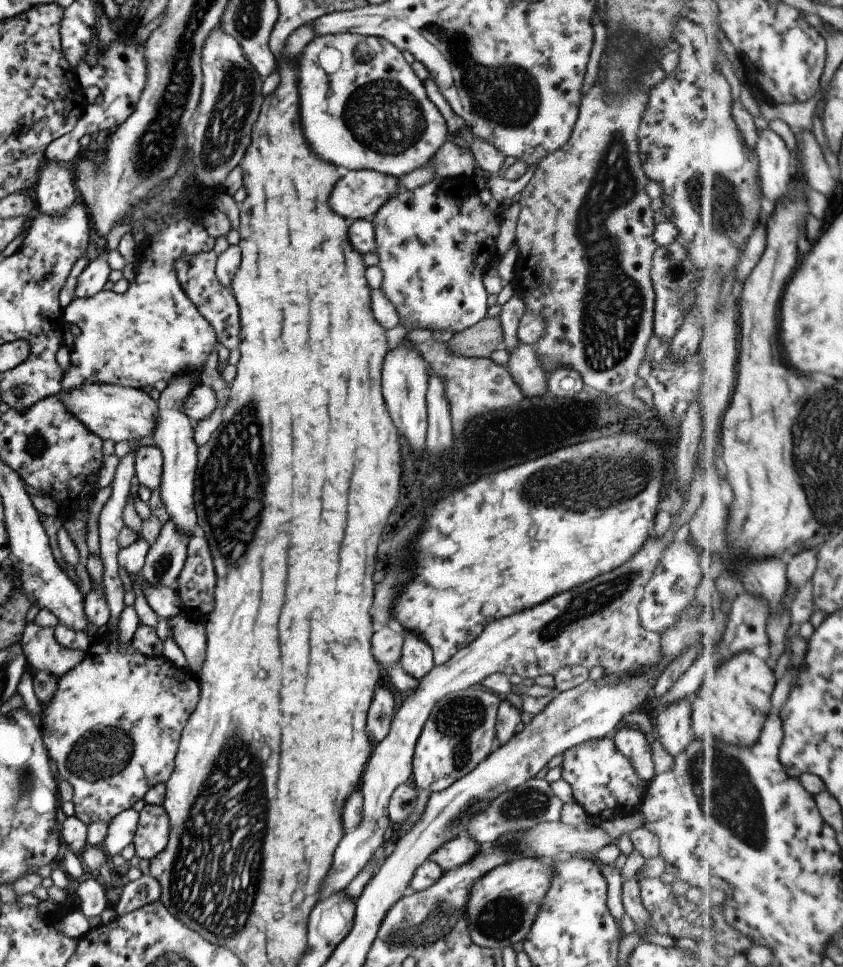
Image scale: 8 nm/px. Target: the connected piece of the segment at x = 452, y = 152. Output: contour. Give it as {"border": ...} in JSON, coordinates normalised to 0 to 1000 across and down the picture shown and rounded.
{"border":[[[528,146],[504,172],[514,172],[514,178],[521,184],[540,185],[559,182],[563,170],[553,152],[544,153],[536,146]]]}

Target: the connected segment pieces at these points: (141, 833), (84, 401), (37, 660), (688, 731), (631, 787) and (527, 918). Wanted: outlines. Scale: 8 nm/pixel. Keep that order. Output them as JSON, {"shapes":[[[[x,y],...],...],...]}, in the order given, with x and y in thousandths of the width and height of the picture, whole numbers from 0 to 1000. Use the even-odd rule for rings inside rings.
{"shapes":[[[[172,832],[164,841],[164,854],[157,872],[160,885],[178,889],[198,873],[198,844],[191,832]]],[[[100,396],[94,400],[72,402],[65,410],[69,410],[70,417],[85,432],[120,456],[128,454],[135,459],[153,455],[165,456],[180,449],[187,421],[167,402],[123,396]]],[[[39,642],[30,645],[23,665],[37,693],[55,694],[68,703],[101,679],[95,671],[72,669],[64,662],[63,649],[49,649]]],[[[810,724],[791,729],[777,740],[776,761],[789,779],[803,783],[823,763],[819,749],[819,728]]],[[[716,762],[701,765],[674,775],[667,781],[667,790],[663,794],[664,805],[676,812],[681,829],[692,836],[698,845],[726,848],[749,844],[759,839],[767,809],[758,802],[760,797],[756,792],[752,792],[746,784],[740,784],[739,780],[731,776],[725,764]]],[[[630,885],[609,887],[580,900],[561,914],[554,931],[553,947],[555,966],[562,976],[597,981],[620,973],[652,918],[655,898],[651,890]]]]}

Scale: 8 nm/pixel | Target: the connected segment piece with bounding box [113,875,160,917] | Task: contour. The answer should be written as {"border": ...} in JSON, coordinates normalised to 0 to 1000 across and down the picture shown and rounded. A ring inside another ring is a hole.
{"border":[[[167,906],[146,916],[134,940],[145,947],[190,929],[189,914],[179,906]]]}

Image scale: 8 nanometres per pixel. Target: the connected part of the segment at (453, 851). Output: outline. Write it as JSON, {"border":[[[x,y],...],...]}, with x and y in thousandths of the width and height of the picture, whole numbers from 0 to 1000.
{"border":[[[553,863],[543,865],[523,873],[504,890],[514,890],[523,901],[533,901],[554,892],[569,877],[571,874],[561,872]]]}

